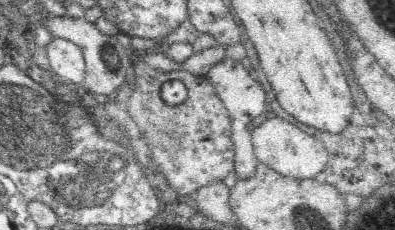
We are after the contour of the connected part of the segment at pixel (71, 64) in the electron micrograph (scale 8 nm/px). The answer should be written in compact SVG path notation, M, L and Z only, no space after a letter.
M52 39L45 45L47 59L54 77L64 82L80 82L85 77L85 62L82 49L64 39Z

